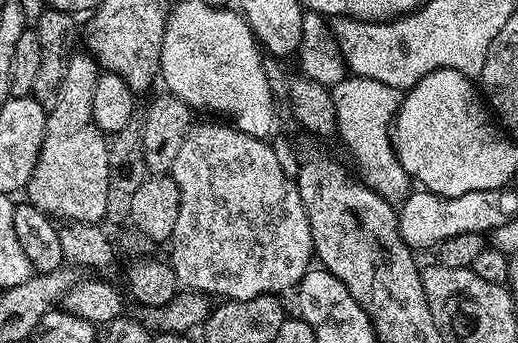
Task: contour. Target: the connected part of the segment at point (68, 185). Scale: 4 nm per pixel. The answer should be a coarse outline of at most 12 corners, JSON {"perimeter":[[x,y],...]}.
{"perimeter":[[70,54],[45,116],[28,202],[57,221],[100,224],[105,132],[91,117],[99,74]]}

